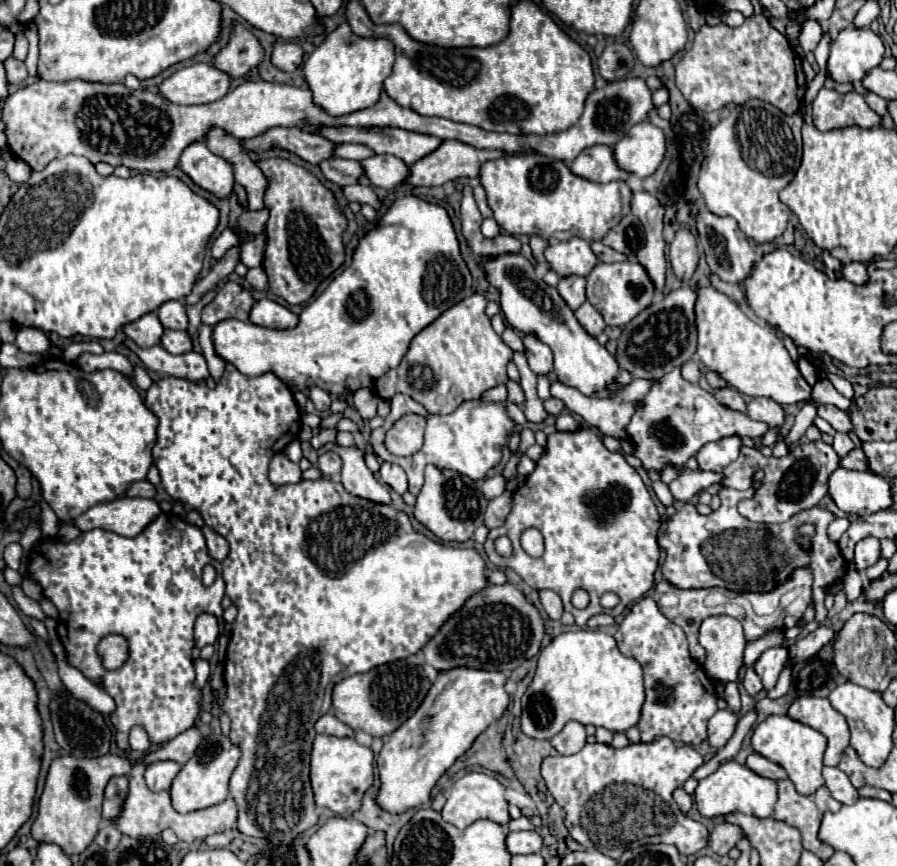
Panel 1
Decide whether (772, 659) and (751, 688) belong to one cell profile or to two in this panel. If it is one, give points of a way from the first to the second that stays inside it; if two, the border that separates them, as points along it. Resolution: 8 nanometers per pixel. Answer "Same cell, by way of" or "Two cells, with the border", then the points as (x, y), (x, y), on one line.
Two cells, with the border (753, 668), (756, 670), (758, 677), (762, 680), (762, 683), (764, 684), (764, 690)

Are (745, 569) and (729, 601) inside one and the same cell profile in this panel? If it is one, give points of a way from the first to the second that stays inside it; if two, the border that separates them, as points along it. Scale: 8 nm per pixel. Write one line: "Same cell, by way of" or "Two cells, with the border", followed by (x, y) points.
Two cells, with the border (677, 587), (678, 589), (685, 590), (721, 587), (736, 593), (769, 593), (774, 591), (776, 587), (789, 582), (794, 571), (800, 569)

